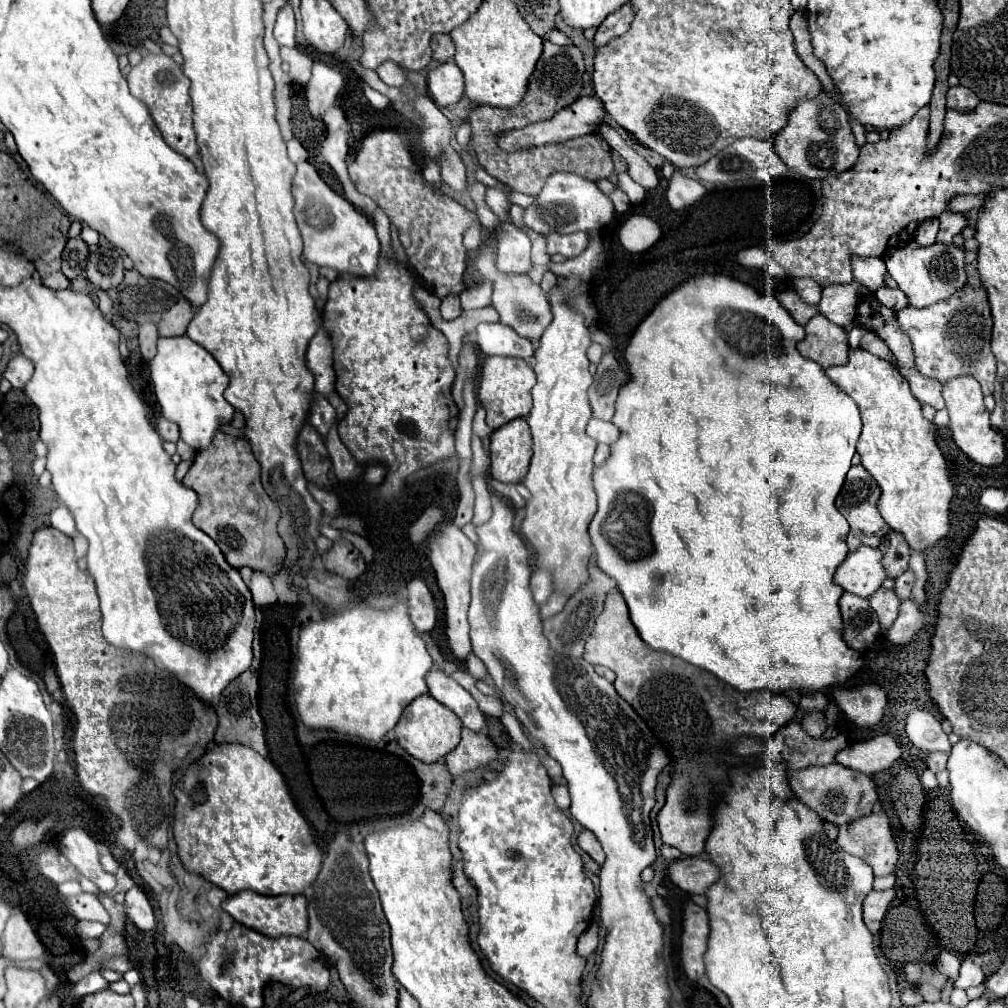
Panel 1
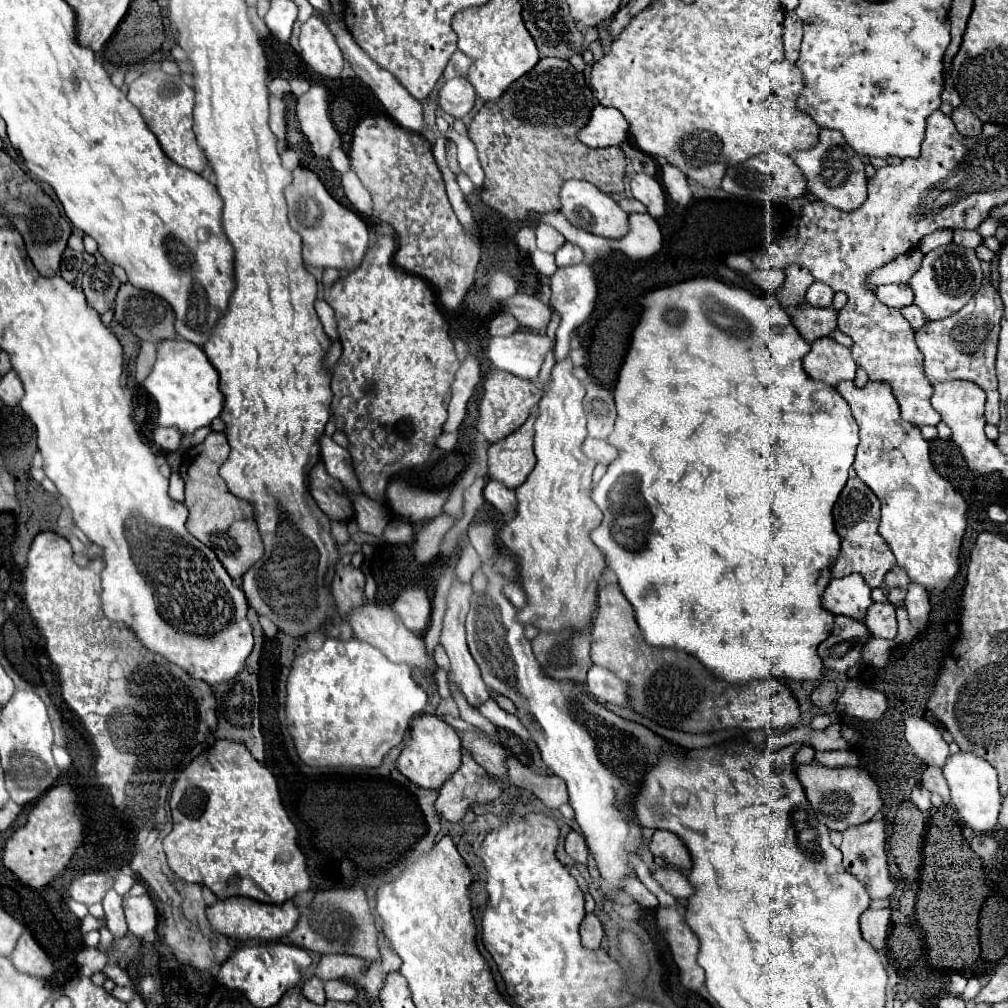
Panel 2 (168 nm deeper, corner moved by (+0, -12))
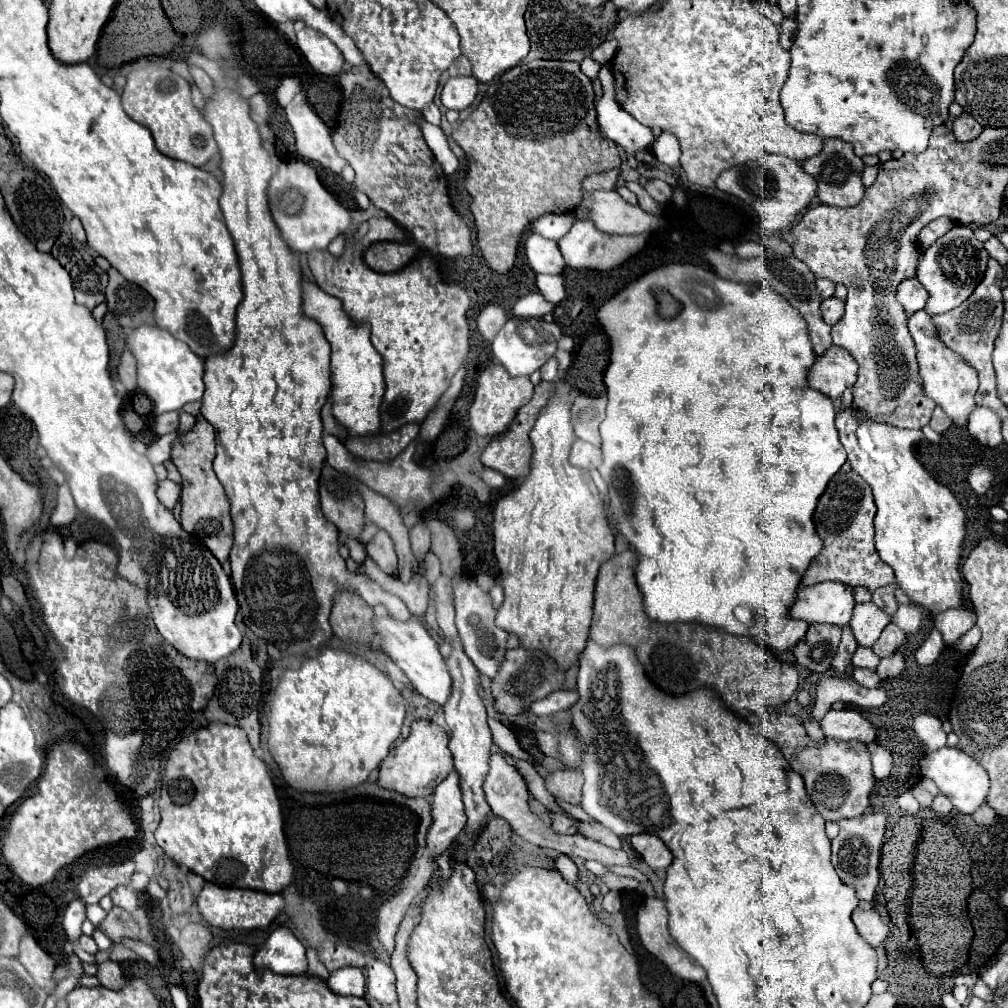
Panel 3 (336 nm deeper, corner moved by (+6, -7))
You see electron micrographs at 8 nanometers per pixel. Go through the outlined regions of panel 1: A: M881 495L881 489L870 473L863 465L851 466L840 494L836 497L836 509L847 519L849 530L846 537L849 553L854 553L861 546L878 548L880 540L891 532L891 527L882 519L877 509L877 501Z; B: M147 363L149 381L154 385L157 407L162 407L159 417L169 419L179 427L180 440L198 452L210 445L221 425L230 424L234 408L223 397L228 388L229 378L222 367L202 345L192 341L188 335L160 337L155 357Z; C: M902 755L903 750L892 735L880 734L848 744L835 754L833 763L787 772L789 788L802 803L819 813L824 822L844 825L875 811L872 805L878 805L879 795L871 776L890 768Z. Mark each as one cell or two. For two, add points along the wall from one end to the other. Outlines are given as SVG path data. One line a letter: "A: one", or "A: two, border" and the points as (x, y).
A: one
B: one
C: two, border (835, 762), (853, 770), (870, 776)

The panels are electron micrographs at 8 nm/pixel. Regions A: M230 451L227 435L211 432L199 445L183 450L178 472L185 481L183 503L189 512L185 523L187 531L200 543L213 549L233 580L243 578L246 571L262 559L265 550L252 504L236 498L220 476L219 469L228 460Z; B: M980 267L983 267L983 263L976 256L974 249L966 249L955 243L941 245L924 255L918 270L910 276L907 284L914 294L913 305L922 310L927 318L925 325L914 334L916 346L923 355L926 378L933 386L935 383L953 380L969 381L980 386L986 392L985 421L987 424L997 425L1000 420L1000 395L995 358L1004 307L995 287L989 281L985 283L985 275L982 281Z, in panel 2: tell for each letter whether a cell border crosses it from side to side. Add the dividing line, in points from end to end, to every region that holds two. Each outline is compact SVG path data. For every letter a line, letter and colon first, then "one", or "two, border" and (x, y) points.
A: one
B: two, border (984, 282), (958, 310), (942, 318), (927, 320)

